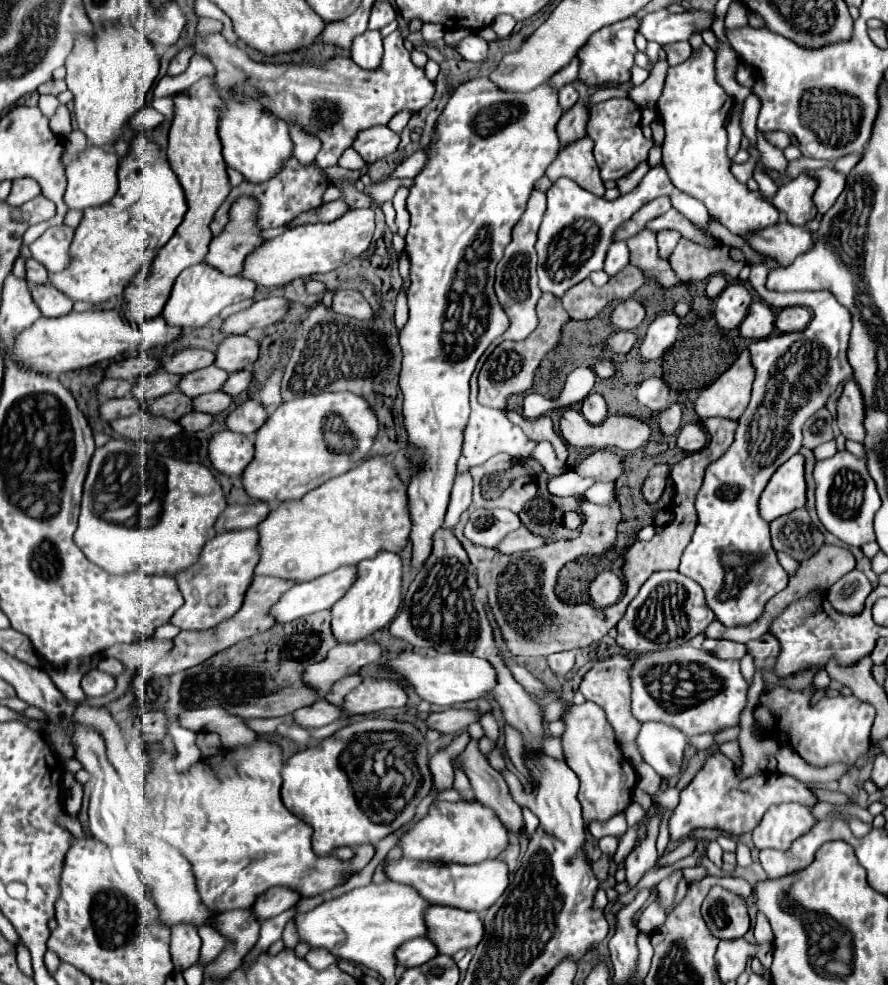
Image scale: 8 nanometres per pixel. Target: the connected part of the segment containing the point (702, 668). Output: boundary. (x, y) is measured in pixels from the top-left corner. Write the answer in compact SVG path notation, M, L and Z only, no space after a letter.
M693 646L641 654L631 670L631 686L633 716L639 722L663 722L689 736L735 726L747 696L739 660L719 660Z

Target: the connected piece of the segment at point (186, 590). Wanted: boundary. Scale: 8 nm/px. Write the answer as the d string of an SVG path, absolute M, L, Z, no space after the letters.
M257 530L223 532L211 538L203 546L197 562L191 568L185 568L175 574L185 604L171 616L171 624L181 630L211 628L219 624L219 620L225 620L227 616L235 614L239 610L239 604L243 604L243 592L247 592L247 584L253 578L257 562Z

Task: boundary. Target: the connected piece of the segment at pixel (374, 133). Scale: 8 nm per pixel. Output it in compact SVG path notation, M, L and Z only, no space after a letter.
M387 126L383 128L369 128L355 136L351 148L367 162L373 164L389 154L393 154L399 146L399 136L391 132Z

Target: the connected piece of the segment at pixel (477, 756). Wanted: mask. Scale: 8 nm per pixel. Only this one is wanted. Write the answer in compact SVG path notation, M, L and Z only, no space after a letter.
M471 740L467 748L453 760L453 768L461 768L471 780L475 798L483 806L495 810L495 814L509 832L521 836L525 828L521 806L511 798L503 776L497 770L493 770L489 766L489 760L479 752L477 740Z

